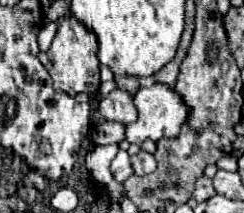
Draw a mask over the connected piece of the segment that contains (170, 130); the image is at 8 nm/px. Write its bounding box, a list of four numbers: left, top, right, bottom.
[126,82,190,144]

